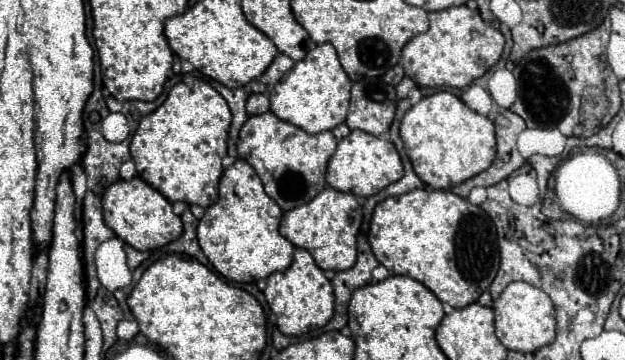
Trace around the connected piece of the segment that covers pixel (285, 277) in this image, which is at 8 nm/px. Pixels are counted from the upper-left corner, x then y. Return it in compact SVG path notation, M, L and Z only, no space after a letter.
M295 249L293 263L287 271L271 273L263 291L269 309L277 317L277 327L283 335L302 336L325 327L333 317L333 287L331 281L305 249Z

